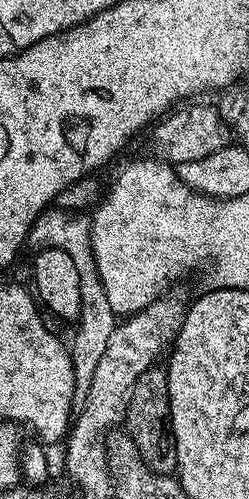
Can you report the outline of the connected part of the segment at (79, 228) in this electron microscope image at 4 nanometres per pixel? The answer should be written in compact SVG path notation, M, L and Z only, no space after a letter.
M58 208L49 210L35 220L27 235L27 244L34 251L45 249L65 251L65 254L69 254L76 263L77 274L80 275L81 314L77 321L79 330L69 348L74 366L74 398L71 403L71 414L76 418L79 417L88 400L93 376L117 323L115 308L110 305L109 298L105 295L105 288L100 282L100 275L97 274L98 261L93 258L90 217L76 211L65 212Z

